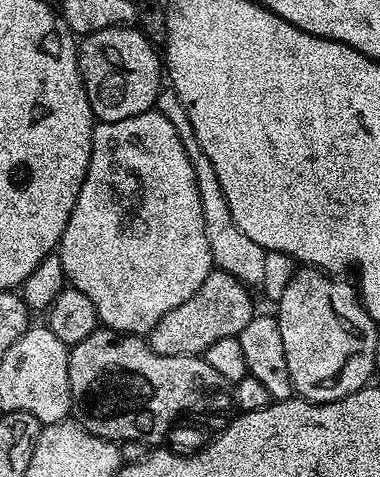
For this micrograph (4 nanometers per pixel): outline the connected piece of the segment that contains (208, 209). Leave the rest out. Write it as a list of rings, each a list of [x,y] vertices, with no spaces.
[[[171,89],[161,90],[156,97],[155,110],[166,116],[178,131],[178,139],[182,139],[182,147],[186,147],[186,155],[190,159],[190,167],[194,167],[194,175],[198,183],[198,195],[202,199],[202,223],[206,223],[206,243],[210,243],[212,264],[221,273],[234,275],[242,284],[249,287],[262,286],[262,274],[266,268],[264,258],[266,250],[258,247],[254,239],[246,239],[242,235],[242,227],[234,223],[234,215],[230,215],[230,203],[226,203],[226,195],[222,195],[222,183],[218,183],[218,175],[214,175],[214,167],[210,159],[206,159],[206,151],[198,143],[198,135],[194,135],[194,127],[190,127],[189,116],[182,107],[181,101]]]

